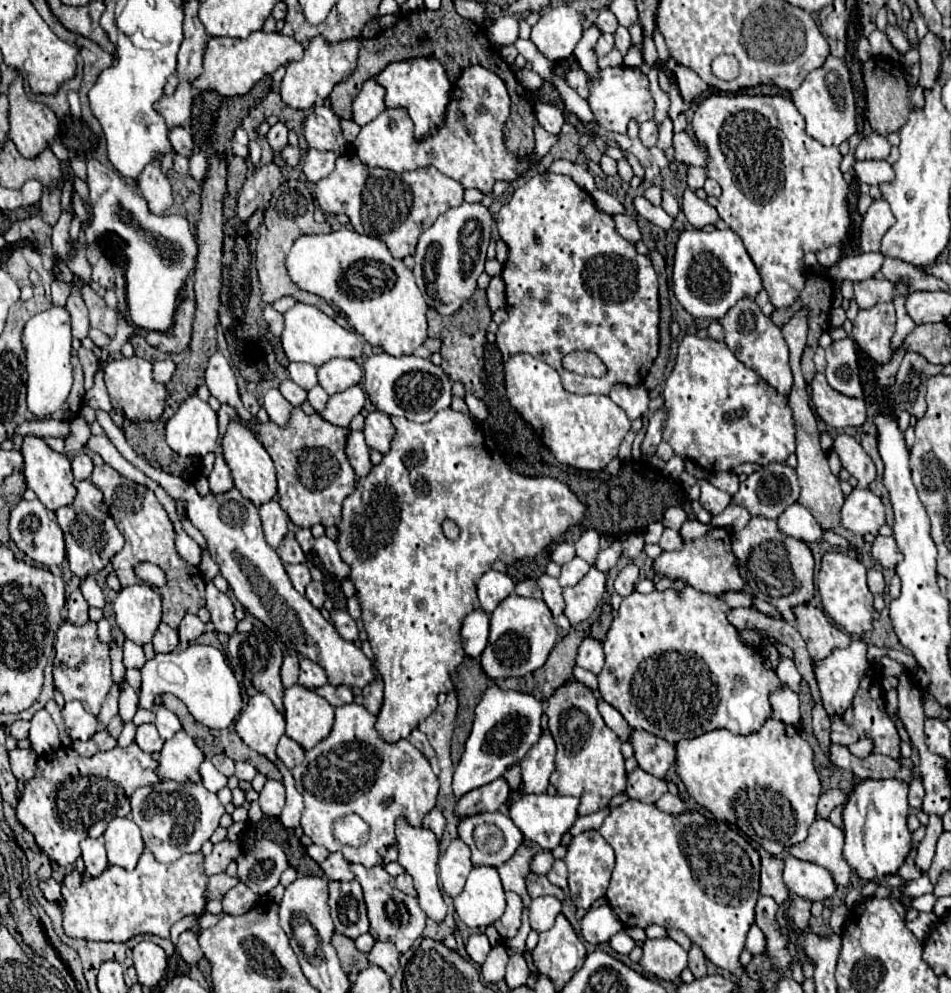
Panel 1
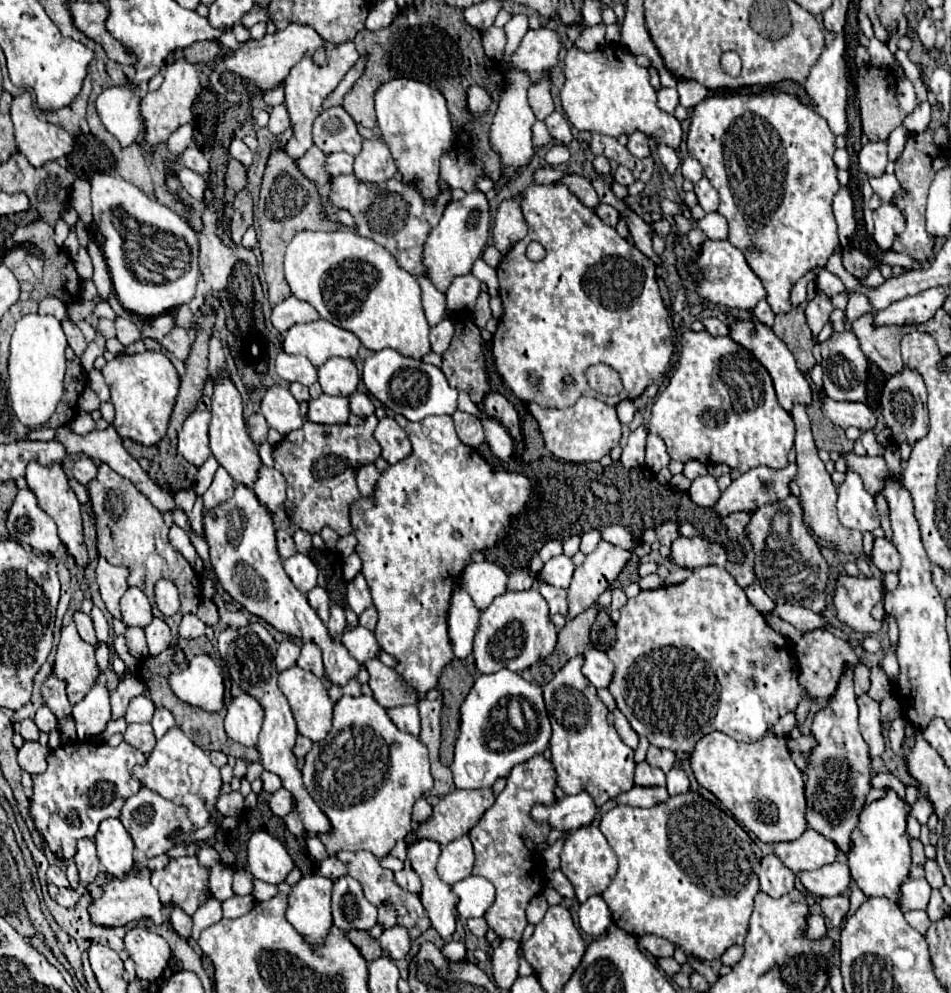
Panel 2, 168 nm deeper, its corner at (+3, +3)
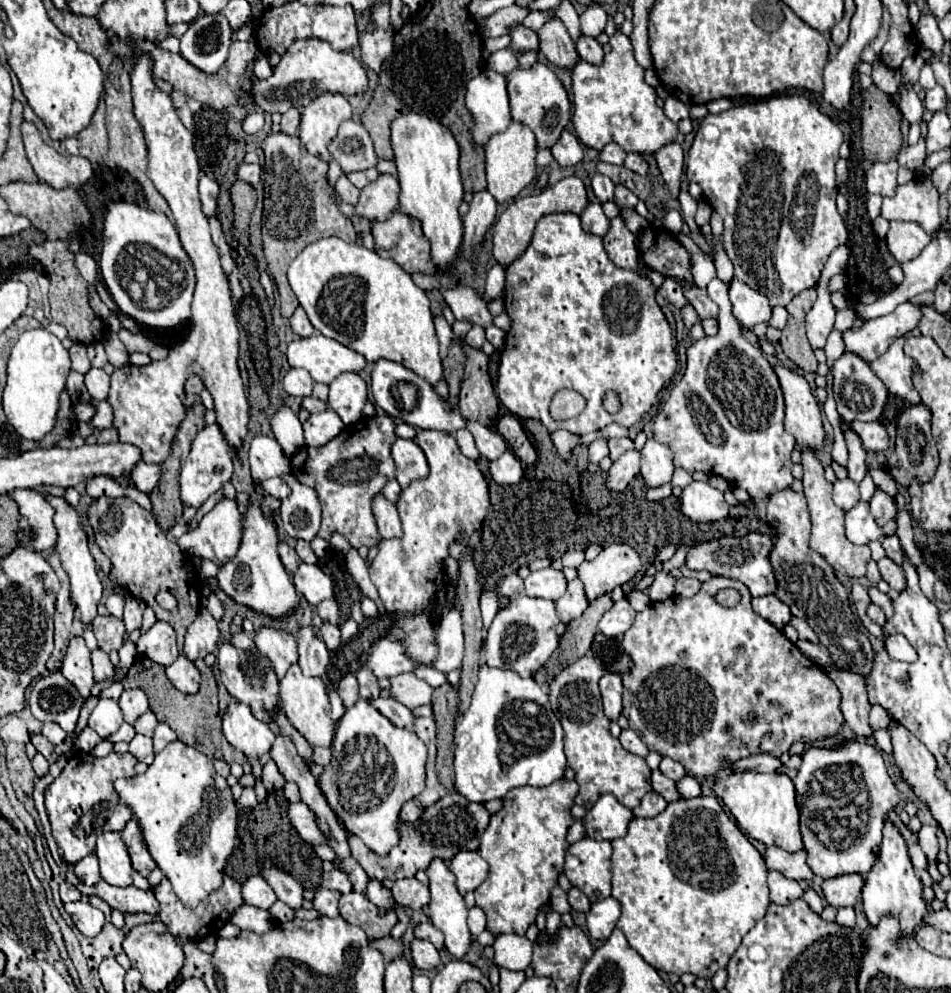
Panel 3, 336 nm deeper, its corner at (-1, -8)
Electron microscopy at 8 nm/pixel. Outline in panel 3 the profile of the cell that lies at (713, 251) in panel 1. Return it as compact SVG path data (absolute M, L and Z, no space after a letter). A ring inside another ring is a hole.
M733 278L729 284L729 300L733 304L733 316L745 328L753 328L759 322L771 318L771 306L765 294L755 292L745 282Z

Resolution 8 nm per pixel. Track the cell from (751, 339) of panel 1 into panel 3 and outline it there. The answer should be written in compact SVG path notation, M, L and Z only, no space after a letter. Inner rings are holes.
M775 366L775 374L785 396L785 430L795 436L801 448L817 450L823 444L825 430L809 382L787 366Z

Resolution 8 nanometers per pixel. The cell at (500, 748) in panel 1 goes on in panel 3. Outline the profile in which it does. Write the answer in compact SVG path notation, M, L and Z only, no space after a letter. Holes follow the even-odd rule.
M481 664L479 682L473 692L471 706L455 728L455 782L456 791L471 802L485 804L493 798L503 798L517 786L547 786L563 778L567 760L563 754L563 734L557 716L549 706L547 694L533 678L521 678L511 670L487 668Z

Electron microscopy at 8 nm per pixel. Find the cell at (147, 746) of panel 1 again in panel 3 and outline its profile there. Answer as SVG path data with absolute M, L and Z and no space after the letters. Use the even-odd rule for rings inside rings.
M137 734L137 736L129 742L129 752L131 752L139 762L151 764L151 762L153 762L153 744L151 744L151 738L149 738L149 736L143 736L143 734Z

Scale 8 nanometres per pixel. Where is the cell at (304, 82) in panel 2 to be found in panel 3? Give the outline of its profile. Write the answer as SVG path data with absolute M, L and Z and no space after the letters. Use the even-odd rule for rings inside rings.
M323 92L301 110L299 140L317 158L331 160L327 144L335 136L339 124L351 118L351 106L343 94Z

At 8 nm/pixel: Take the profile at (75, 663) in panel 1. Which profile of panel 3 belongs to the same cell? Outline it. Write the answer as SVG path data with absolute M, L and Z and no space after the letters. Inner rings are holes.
M81 636L71 638L67 646L67 654L63 658L61 674L79 690L83 698L87 698L95 686L93 678L93 668L91 668L91 658L89 658L89 648L85 646Z

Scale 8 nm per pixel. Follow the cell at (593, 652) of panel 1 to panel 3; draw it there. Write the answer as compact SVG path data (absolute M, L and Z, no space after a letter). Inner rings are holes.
M605 672L603 678L599 680L599 690L603 696L603 708L609 720L617 720L617 716L621 714L621 676L613 674L613 672Z

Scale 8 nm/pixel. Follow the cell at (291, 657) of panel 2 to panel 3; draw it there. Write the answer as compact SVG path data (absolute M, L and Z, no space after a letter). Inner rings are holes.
M261 628L253 640L257 650L271 660L279 680L285 676L289 666L299 660L297 642L289 632L275 630L275 628Z

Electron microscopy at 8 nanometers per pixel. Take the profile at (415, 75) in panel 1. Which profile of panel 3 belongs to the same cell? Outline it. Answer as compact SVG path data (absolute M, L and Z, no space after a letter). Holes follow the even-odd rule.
M409 112L391 122L391 146L401 184L399 208L421 220L423 234L431 242L431 258L435 264L439 268L451 264L463 238L461 216L457 212L457 206L463 200L463 186L459 174L459 146L453 134L447 126L441 126L441 122L425 114Z

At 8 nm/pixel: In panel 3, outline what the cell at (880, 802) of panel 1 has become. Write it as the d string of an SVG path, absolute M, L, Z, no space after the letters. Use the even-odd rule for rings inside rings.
M887 820L885 832L883 832L883 842L877 850L877 862L865 876L865 886L863 886L863 894L861 894L863 910L867 914L869 924L875 926L881 920L881 916L885 916L885 914L897 914L901 930L911 936L913 930L921 924L923 916L927 914L927 904L925 904L921 892L923 892L923 884L913 872L913 864L907 854L907 844L905 844L903 836L899 834L897 826L891 820Z

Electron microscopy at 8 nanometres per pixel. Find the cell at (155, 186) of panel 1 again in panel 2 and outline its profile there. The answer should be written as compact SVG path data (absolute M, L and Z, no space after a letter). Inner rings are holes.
M175 59L175 63L167 65L165 73L163 73L163 83L157 91L151 91L145 95L145 99L141 101L141 115L147 121L147 133L145 139L149 145L157 145L157 143L165 143L167 137L179 129L179 125L183 123L192 123L194 114L192 112L193 101L201 91L199 85L199 71L195 65L187 63L185 59Z

